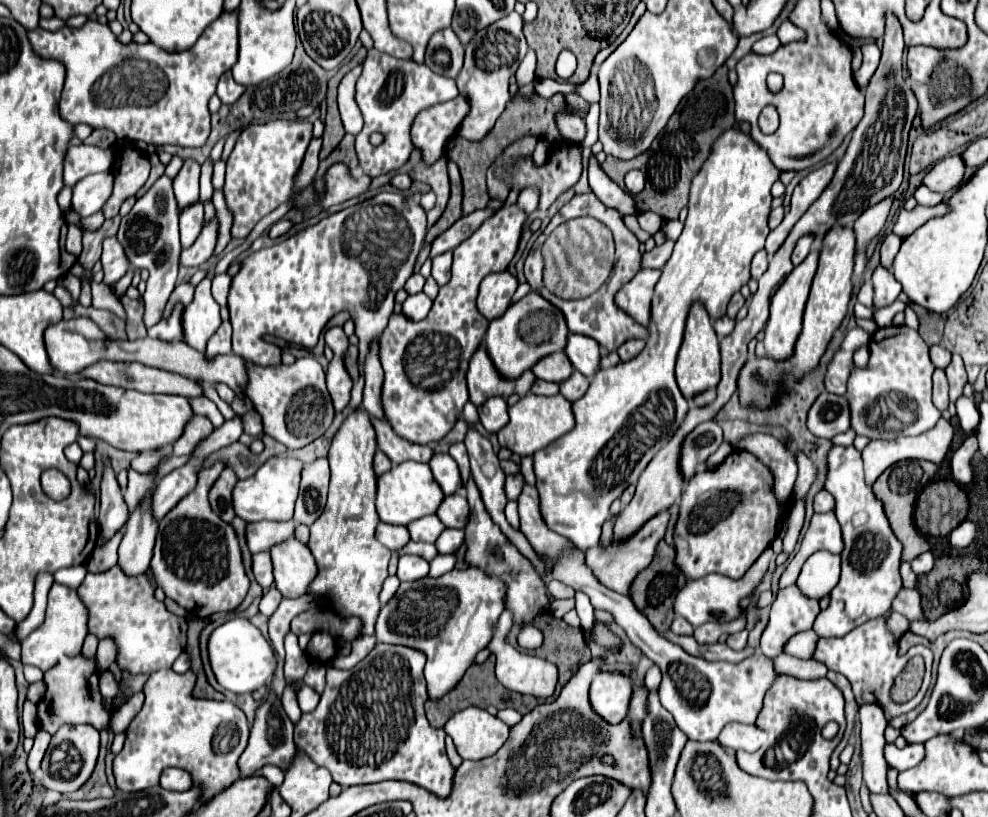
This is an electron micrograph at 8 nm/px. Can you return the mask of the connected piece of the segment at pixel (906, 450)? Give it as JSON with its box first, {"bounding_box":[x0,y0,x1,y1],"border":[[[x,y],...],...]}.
{"bounding_box":[862,418,954,482],"border":[[[940,418],[936,422],[936,426],[928,432],[922,432],[918,436],[900,436],[900,438],[894,438],[894,440],[872,440],[864,450],[862,450],[862,460],[864,460],[864,472],[866,472],[866,478],[868,482],[876,482],[876,478],[892,464],[900,462],[900,460],[930,460],[934,464],[940,464],[948,450],[950,450],[950,444],[952,444],[952,438],[954,438],[954,428],[952,424],[946,420],[946,418]]]}

